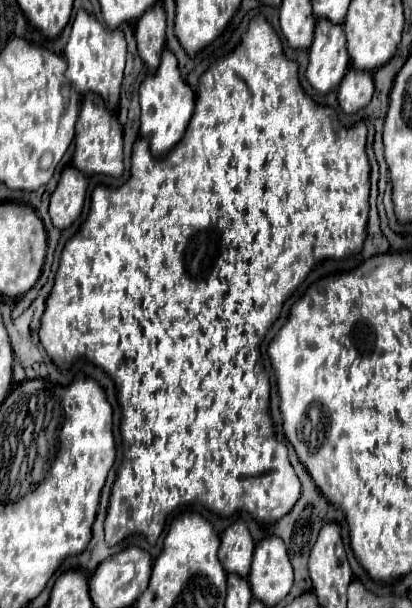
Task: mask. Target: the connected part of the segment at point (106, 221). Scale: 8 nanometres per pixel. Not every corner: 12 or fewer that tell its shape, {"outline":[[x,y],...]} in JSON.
{"outline":[[264,17],[92,193],[40,343],[114,379],[106,543],[300,481],[260,343],[362,251],[366,125]]}

